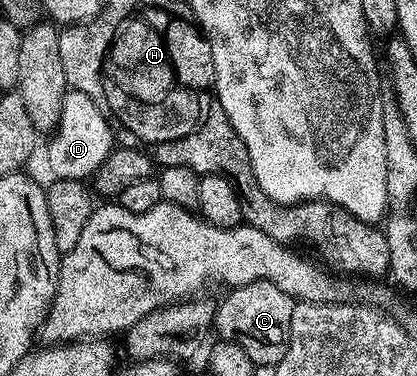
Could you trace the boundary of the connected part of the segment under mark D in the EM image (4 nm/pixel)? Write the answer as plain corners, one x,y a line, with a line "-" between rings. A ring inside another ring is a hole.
76,91
66,92
61,124
49,145
49,165
54,173
52,176
67,181
92,178
115,148
112,128
114,129
114,126
110,118
91,98

